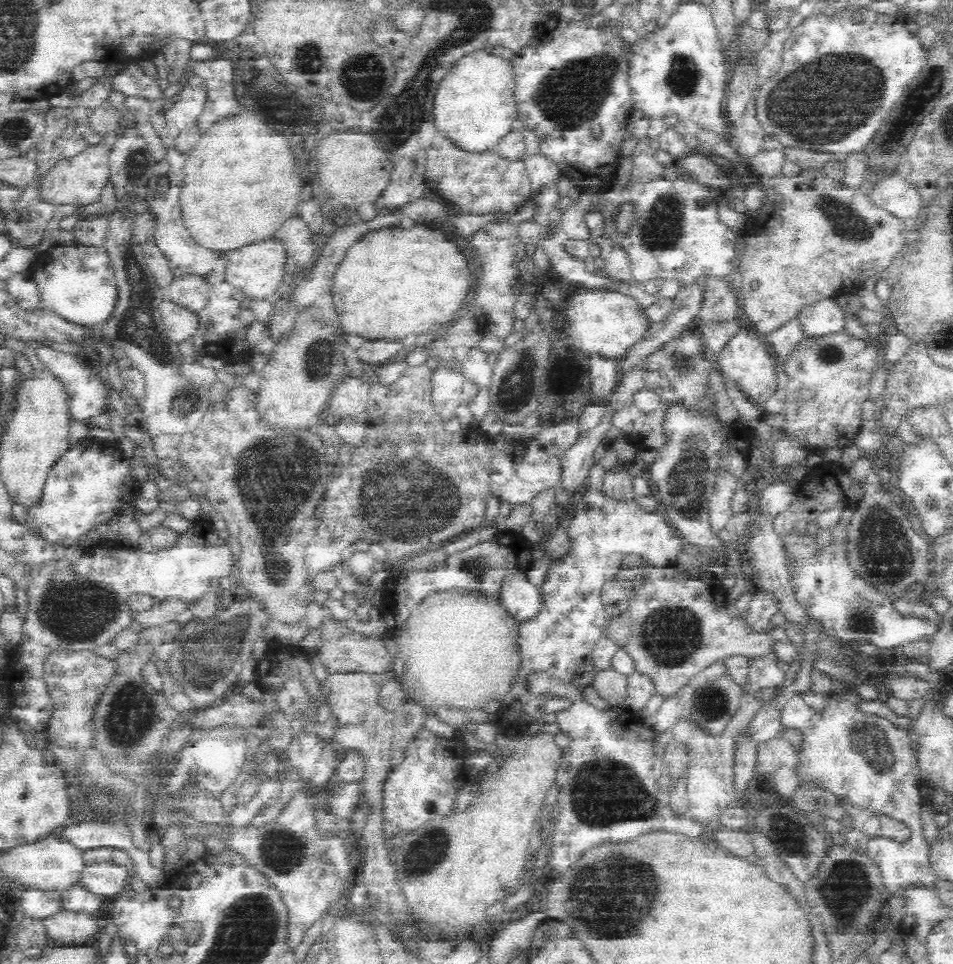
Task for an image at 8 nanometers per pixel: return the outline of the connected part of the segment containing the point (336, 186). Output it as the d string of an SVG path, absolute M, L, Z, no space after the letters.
M338 132L328 134L328 138L320 140L316 152L318 164L318 180L326 188L326 192L338 200L345 210L356 210L364 202L377 202L382 196L388 180L390 180L390 160L388 154L378 146L372 134L360 132Z

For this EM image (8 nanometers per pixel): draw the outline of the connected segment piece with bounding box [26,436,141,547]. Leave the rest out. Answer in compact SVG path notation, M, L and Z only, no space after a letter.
M87 436L80 440L74 448L68 448L50 469L44 490L42 490L42 500L37 507L27 510L26 524L31 524L33 529L30 530L36 532L50 544L58 544L63 547L74 545L76 540L80 540L84 534L88 534L98 524L110 523L112 516L120 508L124 508L126 504L133 504L132 502L137 499L140 490L141 482L137 481L132 474L132 464L129 458L125 458L120 453L118 445L111 447L102 440L95 440L95 438Z

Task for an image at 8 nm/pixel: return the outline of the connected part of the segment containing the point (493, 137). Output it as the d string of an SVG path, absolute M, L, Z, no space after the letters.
M478 49L463 56L450 74L440 82L433 98L432 122L438 133L442 133L458 148L469 153L485 153L496 150L500 142L510 131L516 121L517 104L515 103L515 74L511 62L500 55L494 55L487 49Z

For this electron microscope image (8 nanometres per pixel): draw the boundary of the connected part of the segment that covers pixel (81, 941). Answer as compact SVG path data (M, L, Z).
M60 911L42 921L49 948L96 944L103 919L82 912Z

